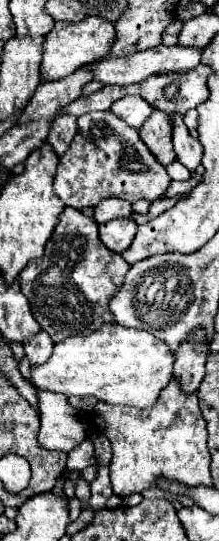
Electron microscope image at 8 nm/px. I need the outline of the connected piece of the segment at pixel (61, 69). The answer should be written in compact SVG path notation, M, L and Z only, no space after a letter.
M83 20L83 24L59 24L45 36L43 44L43 60L41 60L41 80L53 82L73 74L77 68L101 60L109 54L111 44L115 40L115 24L107 24L105 20Z

